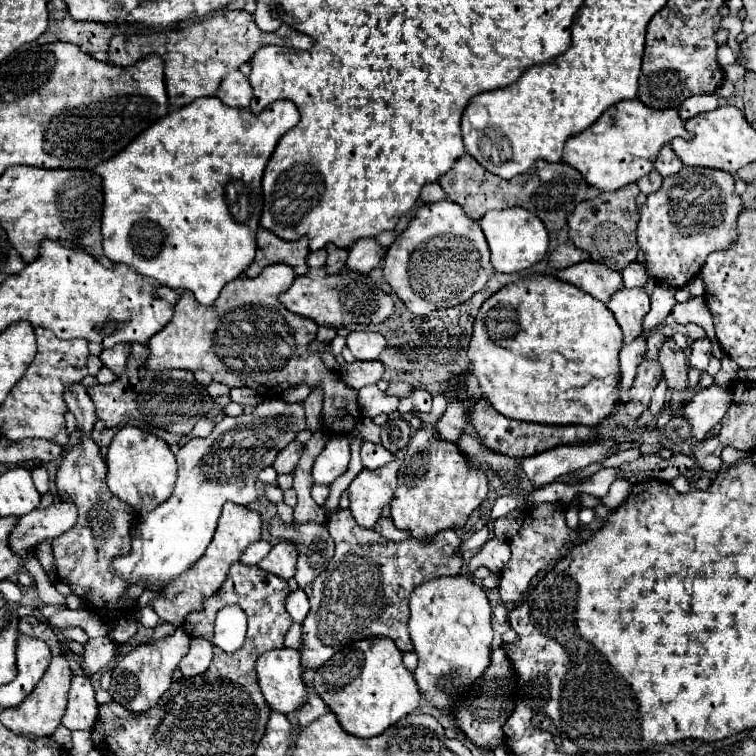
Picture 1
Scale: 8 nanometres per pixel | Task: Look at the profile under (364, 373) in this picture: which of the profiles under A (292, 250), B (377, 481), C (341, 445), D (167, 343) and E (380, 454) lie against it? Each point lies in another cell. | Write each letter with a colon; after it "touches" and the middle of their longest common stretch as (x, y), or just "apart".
A: apart
B: apart
C: apart
D: touches (346, 382)
E: apart

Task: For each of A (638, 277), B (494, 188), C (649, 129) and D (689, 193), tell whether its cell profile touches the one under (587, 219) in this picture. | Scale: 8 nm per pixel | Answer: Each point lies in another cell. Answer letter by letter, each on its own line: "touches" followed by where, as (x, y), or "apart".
A: touches (629, 263)
B: touches (573, 211)
C: touches (619, 188)
D: touches (636, 234)

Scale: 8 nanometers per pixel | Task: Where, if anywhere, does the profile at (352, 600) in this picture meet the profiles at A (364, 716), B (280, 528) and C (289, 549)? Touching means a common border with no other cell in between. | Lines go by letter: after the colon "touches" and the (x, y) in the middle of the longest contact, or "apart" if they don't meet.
A: touches (358, 640)
B: touches (330, 560)
C: apart

